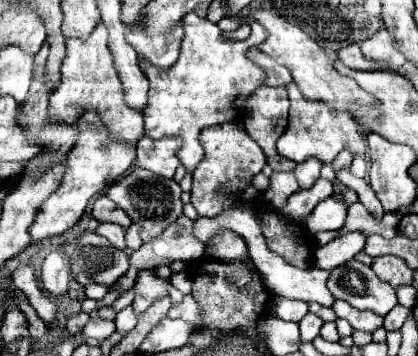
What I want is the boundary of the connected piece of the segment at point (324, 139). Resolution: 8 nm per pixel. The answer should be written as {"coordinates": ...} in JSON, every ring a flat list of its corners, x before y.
{"coordinates":[[292,82,286,86,292,108,290,108,290,120,288,126,284,130,284,134,278,138,278,152,294,162,302,162,308,156,318,158,322,164,330,164,338,152,342,152,344,148,352,150,354,156,364,156,368,144,366,140,362,140,362,136,356,132,354,122,350,120,350,116,344,114,336,114,332,110,328,110,324,104,316,104,310,100,304,100,304,96,300,94,298,86]]}

